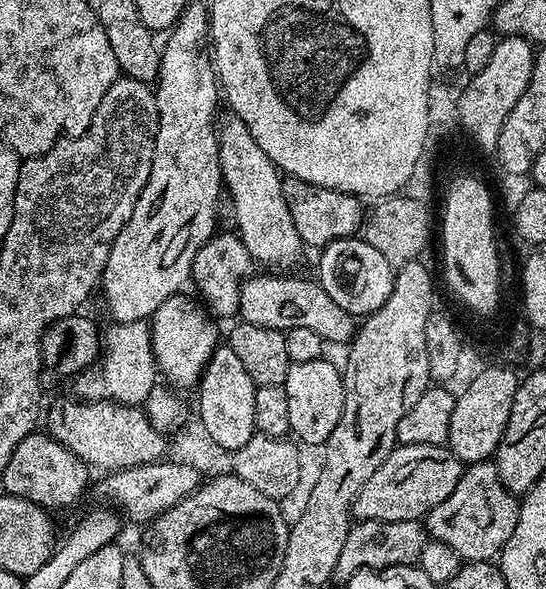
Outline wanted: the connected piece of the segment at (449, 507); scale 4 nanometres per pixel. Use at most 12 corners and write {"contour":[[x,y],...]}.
{"contour":[[496,463],[462,471],[425,515],[462,561],[493,562],[515,530],[518,497]]}

